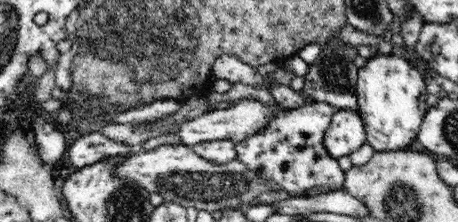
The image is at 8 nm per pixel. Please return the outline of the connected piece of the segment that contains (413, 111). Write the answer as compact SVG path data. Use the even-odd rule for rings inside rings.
M378 55L366 60L366 64L358 69L357 114L362 118L368 144L375 152L400 151L416 147L417 136L426 116L429 105L426 103L427 87L424 76L416 70L403 56Z

